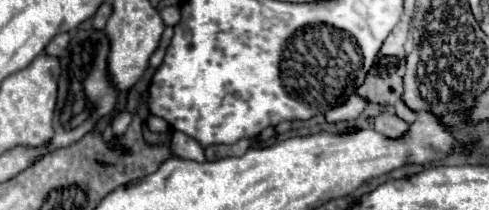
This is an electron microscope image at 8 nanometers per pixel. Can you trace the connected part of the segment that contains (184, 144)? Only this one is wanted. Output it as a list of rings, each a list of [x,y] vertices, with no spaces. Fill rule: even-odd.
[[[174,131],[172,133],[172,139],[170,139],[170,147],[172,147],[172,153],[176,157],[182,157],[182,159],[192,159],[192,161],[206,161],[204,157],[204,149],[198,145],[196,139],[188,137],[186,133],[180,133],[180,131]]]

